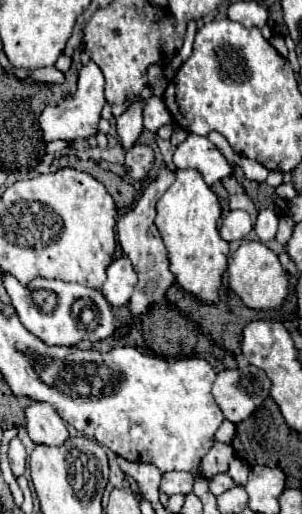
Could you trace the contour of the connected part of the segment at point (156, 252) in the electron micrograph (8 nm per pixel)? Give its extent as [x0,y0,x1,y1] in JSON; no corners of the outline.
[118,166,174,316]

